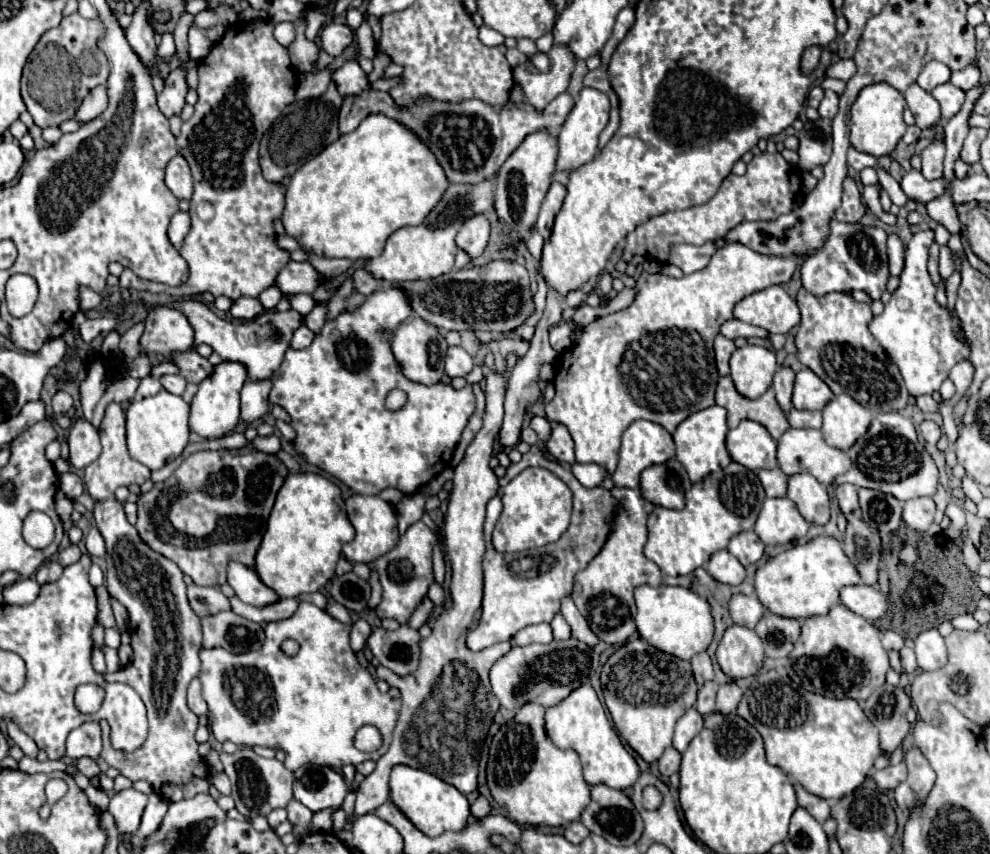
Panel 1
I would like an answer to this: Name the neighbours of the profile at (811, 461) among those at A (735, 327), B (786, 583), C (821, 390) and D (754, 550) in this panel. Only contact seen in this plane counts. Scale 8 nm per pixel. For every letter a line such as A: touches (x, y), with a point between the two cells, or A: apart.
A: apart
B: apart
C: apart
D: apart

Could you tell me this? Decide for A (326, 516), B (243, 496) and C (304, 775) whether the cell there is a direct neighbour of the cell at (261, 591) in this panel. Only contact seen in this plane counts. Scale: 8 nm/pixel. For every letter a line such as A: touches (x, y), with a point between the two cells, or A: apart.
A: touches (265, 584)
B: touches (237, 561)
C: apart

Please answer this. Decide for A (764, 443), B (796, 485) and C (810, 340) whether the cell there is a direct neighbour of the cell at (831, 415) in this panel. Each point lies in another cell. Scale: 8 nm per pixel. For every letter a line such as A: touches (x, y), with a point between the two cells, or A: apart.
A: apart
B: apart
C: touches (856, 401)

